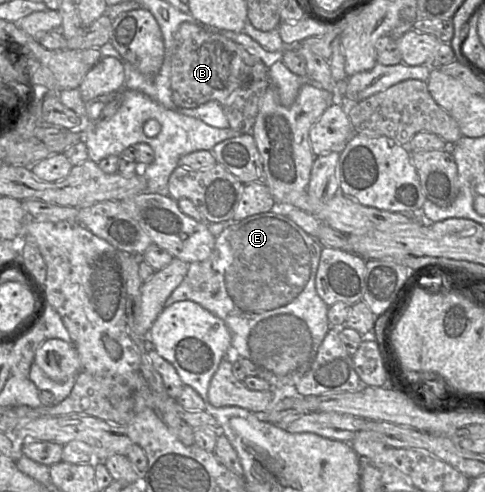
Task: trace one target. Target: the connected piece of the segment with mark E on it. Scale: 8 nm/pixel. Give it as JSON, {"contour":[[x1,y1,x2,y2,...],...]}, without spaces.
{"contour":[[272,211,241,221,210,223,207,227,215,236,212,253,203,261,189,264,186,276,168,297,165,306,183,300,198,303,226,324,231,333,235,357,251,360,258,368,280,378,280,383,285,386,296,385,310,369,318,348,331,328,327,318,329,307,315,288,322,245,289,217]]}

